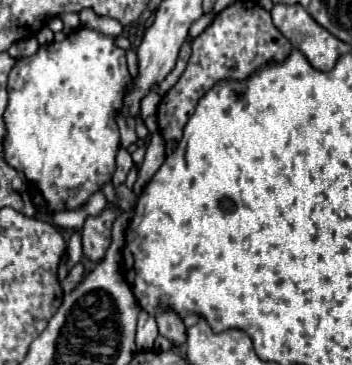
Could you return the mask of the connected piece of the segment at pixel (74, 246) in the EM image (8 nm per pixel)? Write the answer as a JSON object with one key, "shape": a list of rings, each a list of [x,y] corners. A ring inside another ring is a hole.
{"shape":[[[74,231],[68,241],[68,266],[70,268],[79,263],[83,258],[81,235],[77,233],[80,233],[80,231]]]}

